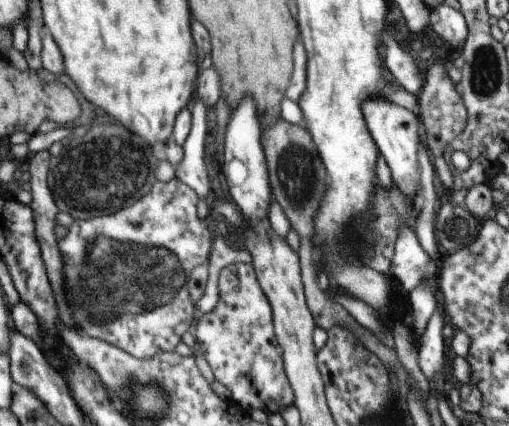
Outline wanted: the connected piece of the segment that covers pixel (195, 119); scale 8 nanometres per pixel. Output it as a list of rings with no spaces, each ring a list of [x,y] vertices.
[[[198,101],[192,109],[192,125],[190,133],[183,143],[184,159],[175,167],[175,177],[180,178],[198,194],[200,199],[210,199],[211,188],[204,145],[208,134],[207,109]]]

